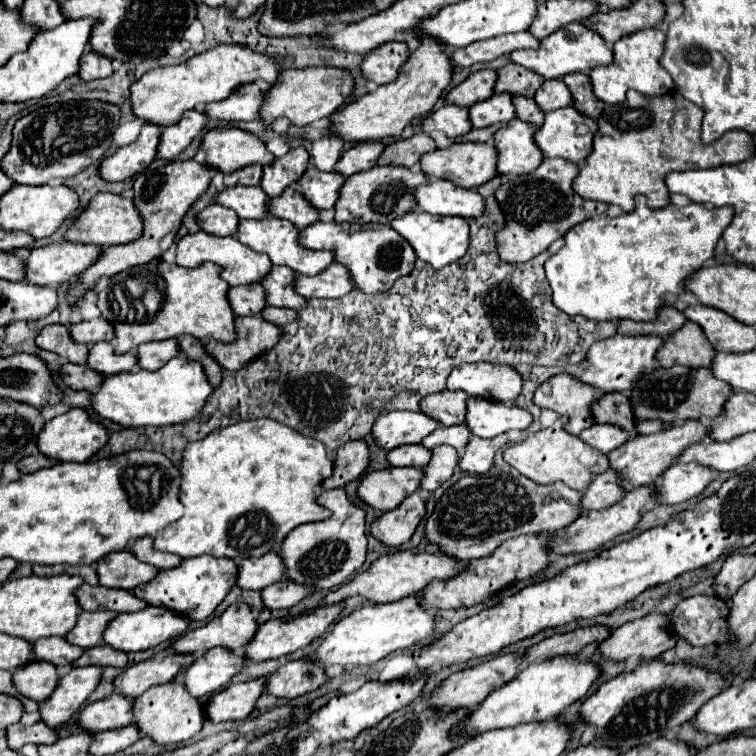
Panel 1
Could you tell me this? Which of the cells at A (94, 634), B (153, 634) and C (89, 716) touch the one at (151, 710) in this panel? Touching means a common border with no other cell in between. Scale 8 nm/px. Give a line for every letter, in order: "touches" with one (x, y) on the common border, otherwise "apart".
A: apart
B: apart
C: touches (132, 709)

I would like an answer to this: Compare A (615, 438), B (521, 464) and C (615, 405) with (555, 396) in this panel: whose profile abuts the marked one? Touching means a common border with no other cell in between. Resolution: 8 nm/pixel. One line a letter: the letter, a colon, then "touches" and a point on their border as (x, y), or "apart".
A: touches (587, 427)
B: touches (566, 423)
C: touches (591, 408)

